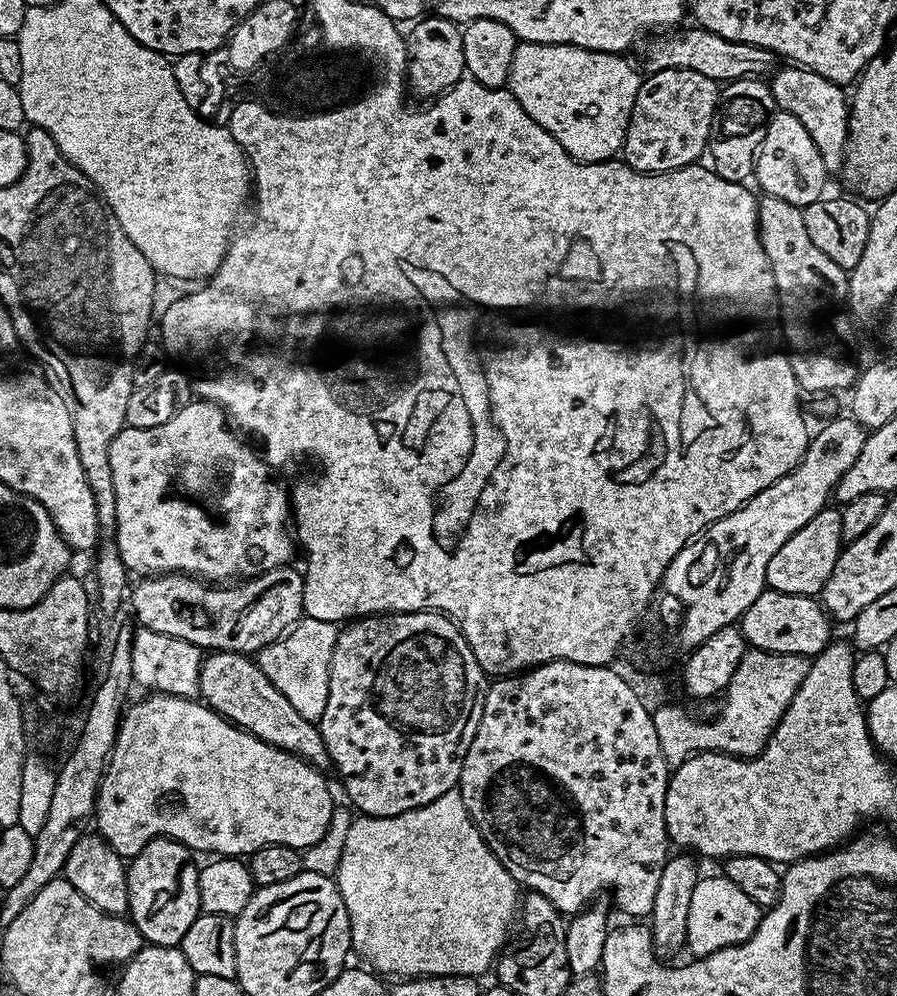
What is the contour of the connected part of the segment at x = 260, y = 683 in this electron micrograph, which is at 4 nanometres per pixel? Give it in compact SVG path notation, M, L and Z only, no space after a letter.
M241 652L209 653L201 661L199 688L201 699L236 727L275 748L294 753L314 768L324 770L331 765L319 727L302 717L249 655Z

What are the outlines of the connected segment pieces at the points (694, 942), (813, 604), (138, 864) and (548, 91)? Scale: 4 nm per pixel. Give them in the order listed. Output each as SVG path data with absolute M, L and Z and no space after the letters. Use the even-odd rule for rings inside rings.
M722 874L705 875L694 886L694 899L690 901L690 918L688 919L687 951L693 957L709 956L723 948L746 942L760 925L762 909L734 882Z
M766 590L750 602L750 610L741 614L738 621L740 633L744 635L744 643L749 649L757 652L777 652L778 654L794 654L795 656L817 656L823 648L833 639L833 621L824 610L824 605L815 596L803 596L802 594L782 594Z
M157 836L138 855L131 857L127 865L128 873L128 910L127 915L148 944L175 948L182 942L186 930L202 914L198 878L200 868L197 857L191 848Z
M517 43L510 66L507 89L518 98L522 110L542 126L564 149L581 164L597 164L611 160L623 149L630 114L638 98L642 79L624 61L623 55L614 52L591 52L569 44Z

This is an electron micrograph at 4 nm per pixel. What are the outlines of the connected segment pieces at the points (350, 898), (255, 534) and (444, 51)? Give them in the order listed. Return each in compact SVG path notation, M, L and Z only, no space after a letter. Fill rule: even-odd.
M456 790L442 794L442 798L438 798L421 808L410 810L406 814L398 814L397 816L357 815L353 819L350 831L346 834L346 846L342 846L342 858L336 867L334 879L337 890L342 894L342 902L346 906L350 918L351 951L355 955L357 952L365 960L361 961L369 969L375 970L385 977L471 976L480 978L480 975L487 968L489 971L495 965L497 956L500 955L506 941L509 939L508 927L511 924L513 927L514 917L518 912L518 895L516 896L518 885L516 879L508 873L506 866L502 866L502 862L498 862L498 858L490 851L488 843L484 841L482 834L476 829L476 824L469 818L460 793Z
M199 398L185 406L181 412L174 414L170 422L162 422L162 426L153 428L130 428L125 426L110 442L110 474L114 478L116 491L116 545L120 557L129 573L141 572L141 577L147 578L166 572L182 572L186 576L199 578L205 582L236 582L249 576L260 576L275 568L283 568L289 563L294 549L294 536L284 527L290 524L290 492L276 480L268 477L269 465L263 455L256 452L248 444L240 444L241 437L230 427L230 421L224 415L219 404Z
M439 14L429 15L411 25L412 33L406 36L406 84L416 96L435 98L465 79L464 51L462 42L464 33L449 20L443 20Z

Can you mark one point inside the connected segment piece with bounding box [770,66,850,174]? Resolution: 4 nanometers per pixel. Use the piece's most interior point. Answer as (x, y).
(820, 105)

